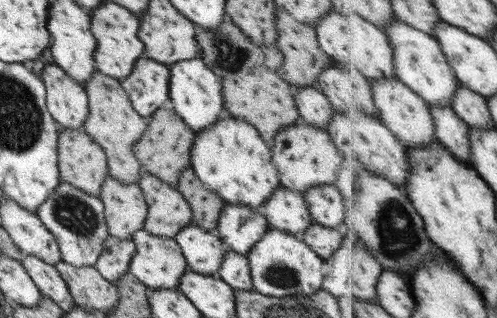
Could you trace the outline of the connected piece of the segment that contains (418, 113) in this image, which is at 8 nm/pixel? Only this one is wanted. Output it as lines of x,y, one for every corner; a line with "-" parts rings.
397,77
373,80
372,85
374,101
380,110
380,118
405,146
424,149
424,147
439,141
436,136
436,124
431,112
431,104
417,95
414,89

